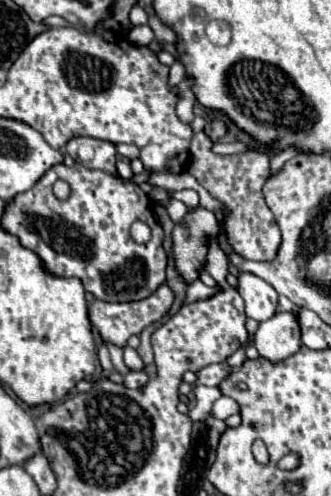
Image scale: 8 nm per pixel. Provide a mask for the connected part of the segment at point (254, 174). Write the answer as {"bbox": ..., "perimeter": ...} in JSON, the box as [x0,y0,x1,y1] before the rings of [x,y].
{"bbox":[189,131,281,261],"perimeter":[[[199,131],[191,141],[191,167],[189,173],[223,205],[229,207],[231,215],[225,217],[223,229],[235,253],[251,261],[273,261],[281,245],[279,225],[265,205],[261,187],[271,175],[271,157],[275,151],[249,151],[243,155],[215,155],[211,151],[213,141]]]}

